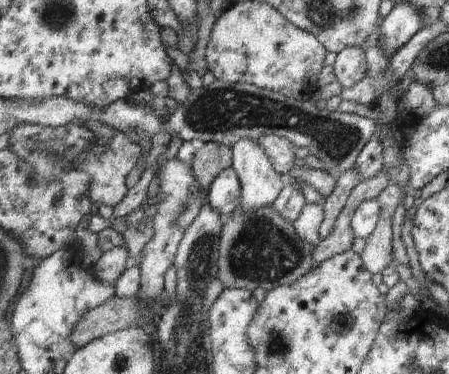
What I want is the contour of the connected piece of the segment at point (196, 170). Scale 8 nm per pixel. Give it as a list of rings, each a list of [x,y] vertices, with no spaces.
[[[208,142],[195,152],[191,172],[205,194],[220,173],[232,165],[231,149],[231,146]]]

